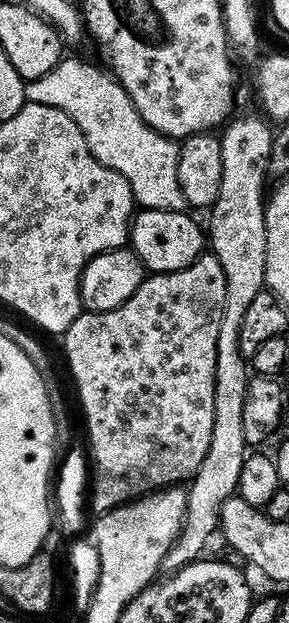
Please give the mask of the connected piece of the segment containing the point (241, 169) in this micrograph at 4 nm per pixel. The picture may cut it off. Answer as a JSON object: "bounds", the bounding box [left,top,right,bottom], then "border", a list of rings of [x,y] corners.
{"bounds":[162,114,273,573],"border":[[[263,114],[240,115],[229,118],[223,124],[218,138],[222,149],[222,182],[218,188],[218,201],[207,212],[206,243],[210,248],[210,254],[222,265],[222,273],[226,276],[226,305],[222,309],[222,321],[218,325],[218,361],[214,365],[214,434],[210,436],[210,449],[206,449],[206,459],[198,469],[198,473],[192,476],[190,486],[187,488],[186,509],[184,510],[184,525],[180,528],[180,535],[172,542],[172,548],[166,553],[162,567],[165,572],[171,573],[187,563],[201,558],[205,554],[204,546],[208,538],[218,527],[220,506],[230,495],[237,494],[238,473],[242,473],[242,465],[246,458],[246,444],[242,437],[242,401],[246,399],[246,389],[250,378],[250,367],[246,357],[240,348],[240,330],[242,329],[242,317],[246,317],[246,308],[250,301],[258,297],[260,291],[265,290],[264,278],[266,277],[266,190],[264,186],[270,180],[268,170],[268,158],[272,148],[273,128],[269,120]]]}

